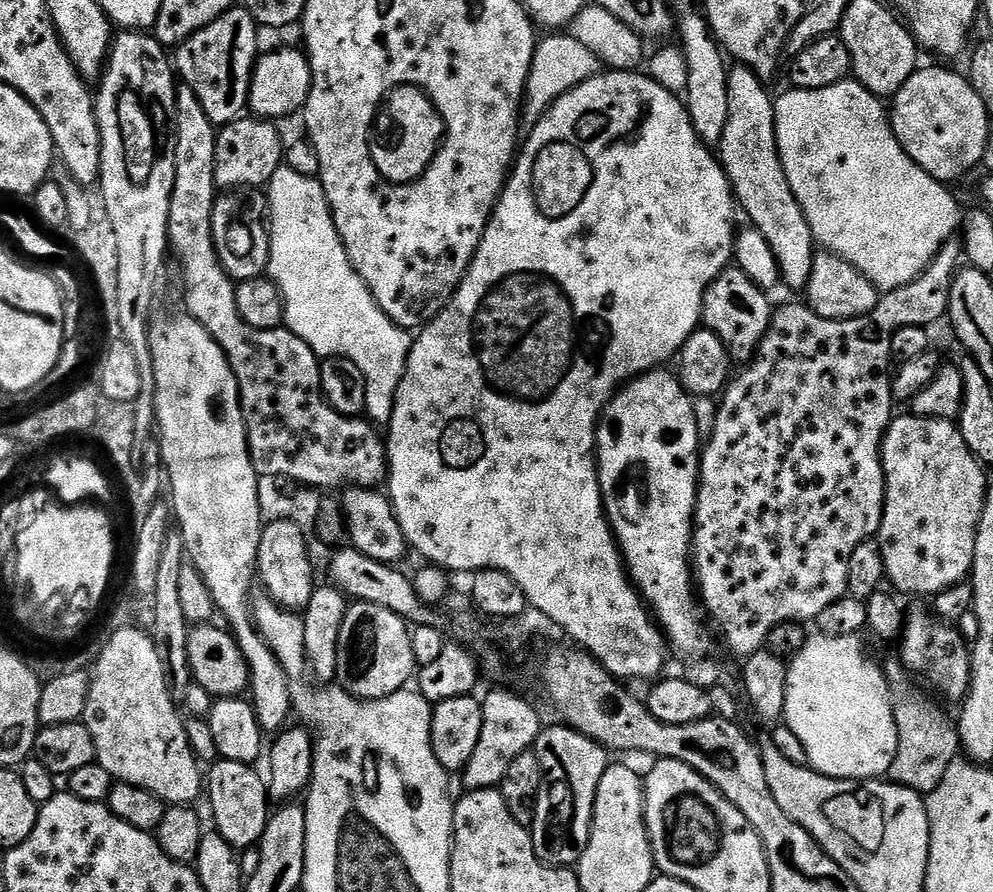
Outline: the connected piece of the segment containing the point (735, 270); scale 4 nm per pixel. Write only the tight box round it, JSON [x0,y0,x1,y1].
[703,266,774,362]

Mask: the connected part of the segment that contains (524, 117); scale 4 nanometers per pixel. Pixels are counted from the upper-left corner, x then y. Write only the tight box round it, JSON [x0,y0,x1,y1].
[520,34,601,133]

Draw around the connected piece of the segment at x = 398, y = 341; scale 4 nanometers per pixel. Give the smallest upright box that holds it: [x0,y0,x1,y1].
[266,166,413,426]

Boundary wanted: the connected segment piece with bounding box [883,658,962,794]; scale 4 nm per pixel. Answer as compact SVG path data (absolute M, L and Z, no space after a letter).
M892 658L889 664L883 665L883 669L892 699L894 722L898 726L898 754L894 754L894 762L890 766L887 779L893 784L921 794L930 793L940 785L942 778L946 778L946 770L950 770L950 766L961 755L957 721L953 717L951 720L927 696L929 693L917 683L899 659Z

